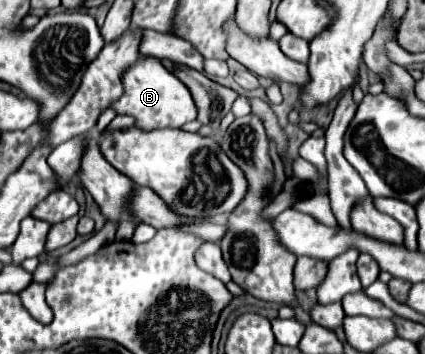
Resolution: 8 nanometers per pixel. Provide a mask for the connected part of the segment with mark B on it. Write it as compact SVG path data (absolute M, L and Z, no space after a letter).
M141 56L133 62L123 74L123 96L117 98L109 108L117 114L127 114L135 118L135 126L139 130L155 130L155 128L181 128L183 124L197 118L197 106L187 90L187 86L167 68L161 66L159 58Z

